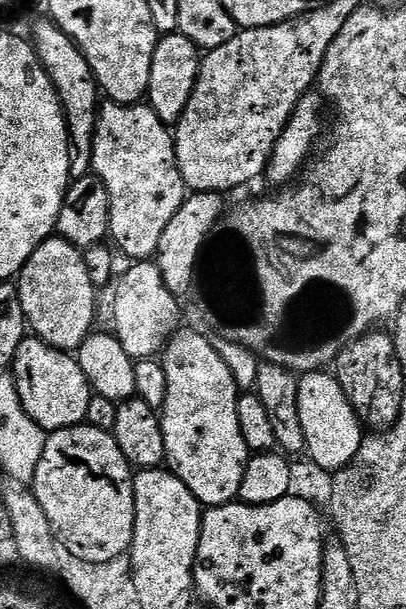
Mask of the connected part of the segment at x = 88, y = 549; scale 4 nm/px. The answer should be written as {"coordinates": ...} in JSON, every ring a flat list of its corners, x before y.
{"coordinates":[[85,422,76,424,73,428,47,433,42,458,38,462,38,470,30,487,42,510,46,510,46,516,50,518,52,530,56,533,59,543,67,552,74,554,74,558,97,564,110,562,110,558,118,558,131,549,136,525,133,479,134,469,122,454,115,436]]}

